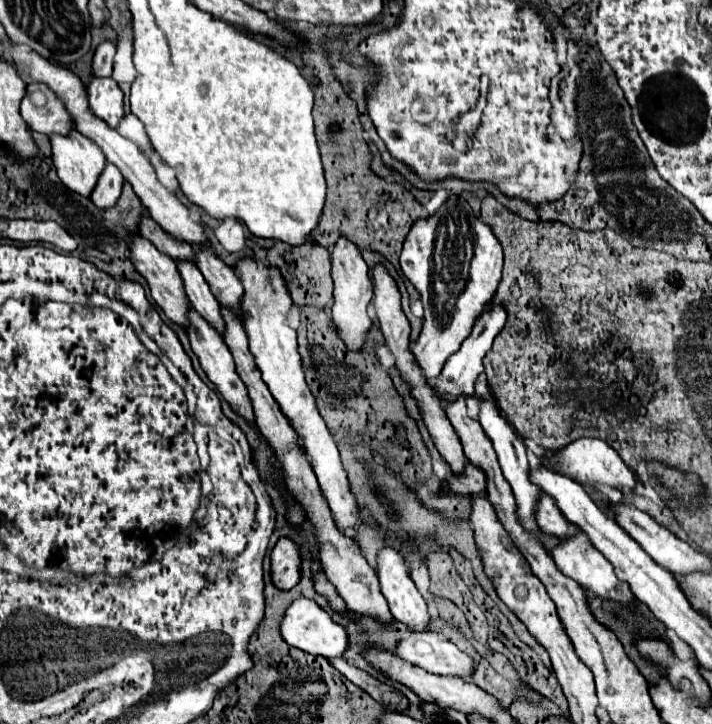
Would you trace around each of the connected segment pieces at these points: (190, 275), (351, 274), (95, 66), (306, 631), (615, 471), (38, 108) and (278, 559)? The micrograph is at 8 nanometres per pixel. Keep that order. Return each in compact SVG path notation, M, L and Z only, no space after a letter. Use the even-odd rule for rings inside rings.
M178 259L176 261L176 267L178 267L178 273L182 277L182 283L184 283L184 289L186 289L186 295L188 295L190 305L198 313L202 313L202 317L208 319L208 323L214 323L214 327L222 333L224 323L220 323L218 301L212 295L208 283L204 281L200 269L192 261L186 261L186 259Z
M344 235L330 249L330 259L332 259L332 279L334 279L334 305L330 309L332 319L348 349L362 349L364 335L372 325L372 319L368 317L368 303L372 301L372 287L370 287L372 281L368 279L368 265L362 259L358 245L348 241Z
M102 41L94 53L94 63L92 63L92 73L98 77L110 77L112 75L112 63L116 55L116 43L112 41Z
M304 597L296 599L288 607L286 617L282 621L282 637L292 647L298 647L298 649L302 649L306 653L312 653L312 655L324 655L324 657L342 657L342 653L350 647L346 627L332 621L330 613L326 613L316 601L304 599Z
M580 437L572 443L568 443L566 447L562 449L556 449L548 455L542 457L544 461L544 467L550 469L550 471L556 471L560 475L566 475L574 481L578 481L580 485L584 487L590 487L590 489L598 489L600 485L608 485L612 489L622 489L622 487L630 487L632 491L636 489L638 485L638 477L636 473L620 459L620 455L608 445L604 443L602 439L588 439L588 437Z
M30 83L26 87L26 95L22 99L20 115L28 123L32 131L52 135L52 133L68 133L72 129L72 117L68 115L64 103L42 83ZM38 93L44 95L44 105L38 101Z
M280 537L272 551L272 579L280 589L292 589L302 573L300 573L300 547L292 537Z

